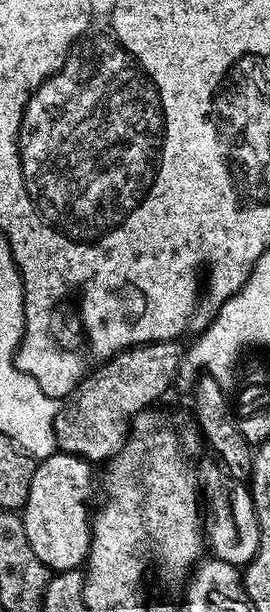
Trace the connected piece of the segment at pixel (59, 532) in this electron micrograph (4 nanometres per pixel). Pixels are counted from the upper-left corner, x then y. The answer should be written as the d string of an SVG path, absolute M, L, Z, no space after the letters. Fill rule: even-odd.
M59 451L43 458L33 468L22 516L26 539L30 539L34 555L38 555L50 571L64 573L67 569L80 569L87 562L92 542L90 509L88 513L88 504L92 501L92 469L93 462Z

